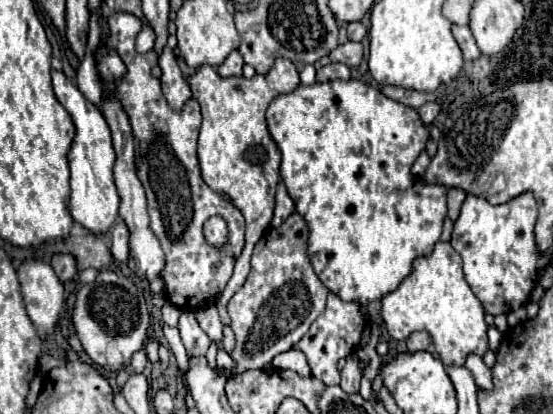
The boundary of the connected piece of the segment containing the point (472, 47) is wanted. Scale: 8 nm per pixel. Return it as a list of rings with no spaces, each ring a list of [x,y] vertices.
[[[453,25],[453,35],[455,35],[455,39],[457,39],[457,43],[459,43],[461,51],[463,51],[465,61],[473,61],[473,59],[477,59],[477,57],[481,55],[481,53],[479,53],[479,49],[477,49],[475,37],[473,37],[473,33],[471,33],[471,29],[469,29],[469,27]]]

